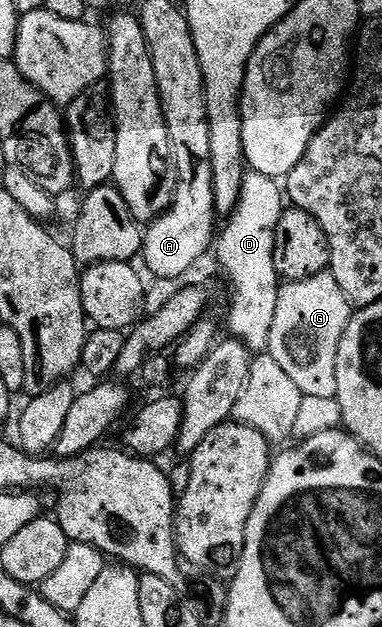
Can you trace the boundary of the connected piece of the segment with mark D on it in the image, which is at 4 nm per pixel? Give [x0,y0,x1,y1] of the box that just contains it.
[214,173,286,354]

